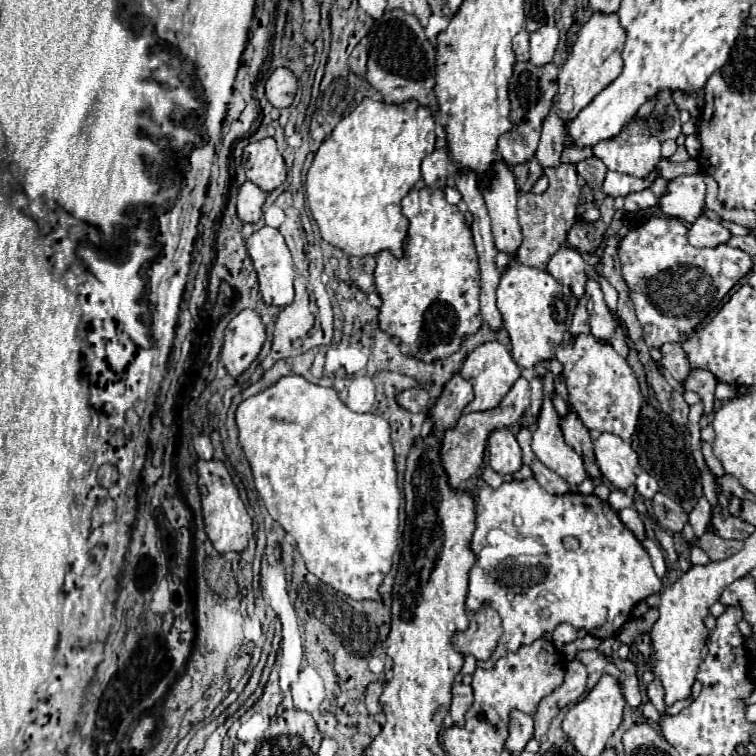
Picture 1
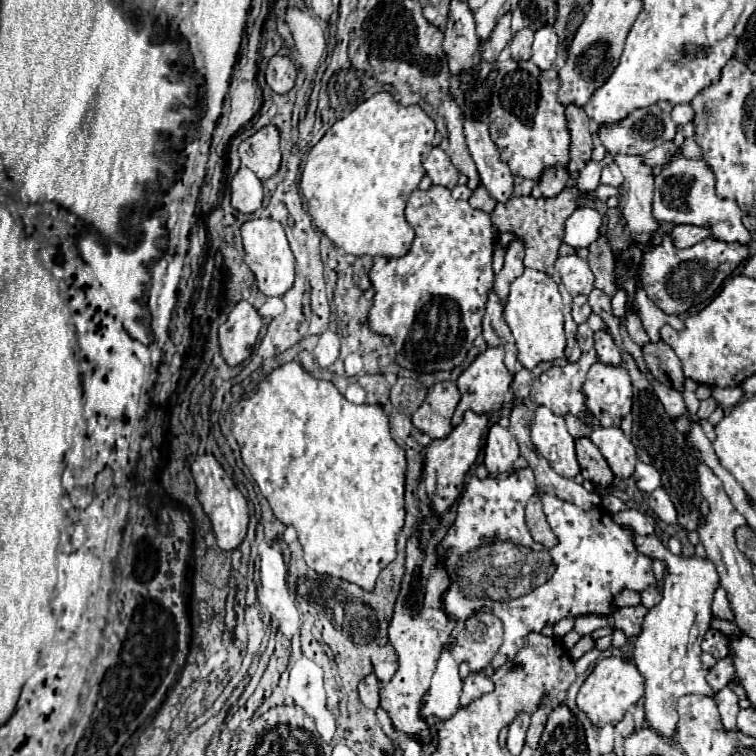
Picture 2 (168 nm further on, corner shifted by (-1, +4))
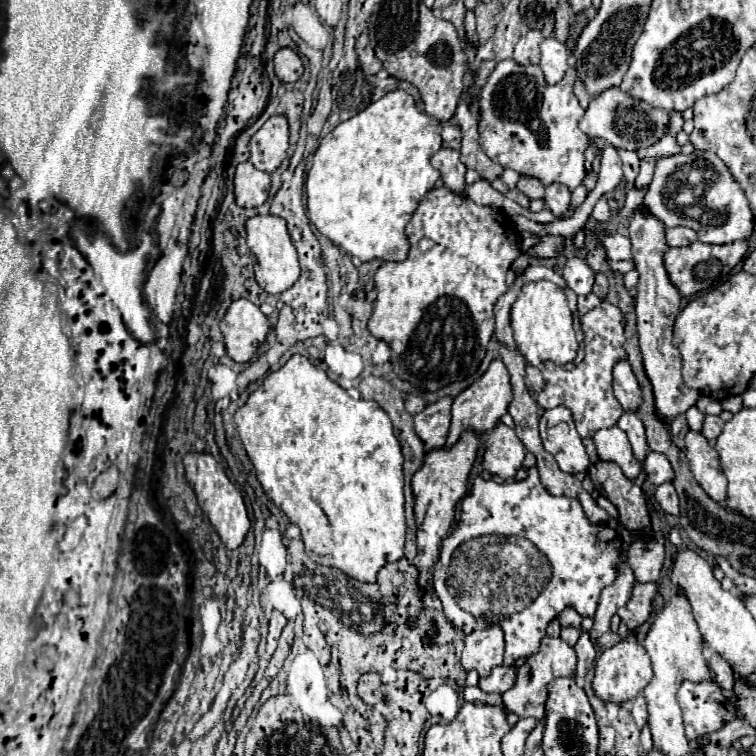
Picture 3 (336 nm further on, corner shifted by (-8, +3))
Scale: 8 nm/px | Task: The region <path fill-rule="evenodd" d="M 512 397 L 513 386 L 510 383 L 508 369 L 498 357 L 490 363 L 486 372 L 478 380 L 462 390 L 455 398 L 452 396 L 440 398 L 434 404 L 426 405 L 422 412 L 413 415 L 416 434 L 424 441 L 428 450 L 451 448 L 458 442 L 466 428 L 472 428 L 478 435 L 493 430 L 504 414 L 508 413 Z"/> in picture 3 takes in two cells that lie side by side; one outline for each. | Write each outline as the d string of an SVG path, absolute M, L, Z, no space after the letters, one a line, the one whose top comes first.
M498 357L490 363L486 372L478 380L475 380L454 398L451 406L450 430L443 448L448 449L454 446L466 428L472 428L478 435L493 430L504 414L508 413L512 397L513 386L510 383L508 369L502 359Z
M452 396L436 400L426 405L422 412L413 415L417 436L424 441L428 450L442 448L446 445L451 424Z

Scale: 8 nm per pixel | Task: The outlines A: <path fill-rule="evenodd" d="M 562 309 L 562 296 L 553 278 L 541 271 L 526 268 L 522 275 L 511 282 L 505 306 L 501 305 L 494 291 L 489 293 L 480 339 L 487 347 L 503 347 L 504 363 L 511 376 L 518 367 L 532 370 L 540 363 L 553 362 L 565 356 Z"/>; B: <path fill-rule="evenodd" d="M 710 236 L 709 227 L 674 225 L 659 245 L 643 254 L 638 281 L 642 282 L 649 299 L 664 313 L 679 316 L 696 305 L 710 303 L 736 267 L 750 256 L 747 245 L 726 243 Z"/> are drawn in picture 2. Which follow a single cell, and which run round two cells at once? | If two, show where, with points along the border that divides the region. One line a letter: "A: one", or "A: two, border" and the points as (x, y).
A: two, border (504, 306), (502, 315), (514, 338), (516, 359), (519, 366)
B: two, border (668, 234), (672, 243), (679, 248), (691, 246), (709, 237)

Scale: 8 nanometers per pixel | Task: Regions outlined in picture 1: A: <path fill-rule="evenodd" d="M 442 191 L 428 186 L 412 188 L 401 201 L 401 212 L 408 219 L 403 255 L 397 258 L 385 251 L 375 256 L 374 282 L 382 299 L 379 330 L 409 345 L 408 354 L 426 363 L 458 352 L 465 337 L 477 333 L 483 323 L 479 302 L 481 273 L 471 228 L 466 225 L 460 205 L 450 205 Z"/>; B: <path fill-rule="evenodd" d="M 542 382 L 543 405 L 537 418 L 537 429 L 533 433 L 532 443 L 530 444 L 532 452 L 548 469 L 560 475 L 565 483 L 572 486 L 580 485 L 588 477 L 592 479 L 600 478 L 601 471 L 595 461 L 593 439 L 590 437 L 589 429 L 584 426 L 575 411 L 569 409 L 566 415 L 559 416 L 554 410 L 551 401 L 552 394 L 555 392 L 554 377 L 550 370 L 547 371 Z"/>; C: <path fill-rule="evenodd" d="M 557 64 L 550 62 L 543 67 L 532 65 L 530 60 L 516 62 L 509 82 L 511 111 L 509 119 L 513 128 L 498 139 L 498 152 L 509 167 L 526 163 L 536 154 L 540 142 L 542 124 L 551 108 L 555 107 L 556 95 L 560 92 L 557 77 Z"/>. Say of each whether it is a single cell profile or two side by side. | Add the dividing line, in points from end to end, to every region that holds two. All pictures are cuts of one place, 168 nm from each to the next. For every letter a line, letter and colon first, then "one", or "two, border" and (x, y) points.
A: one
B: two, border (560, 416), (559, 427), (563, 439), (581, 458), (583, 467), (589, 476)
C: one

